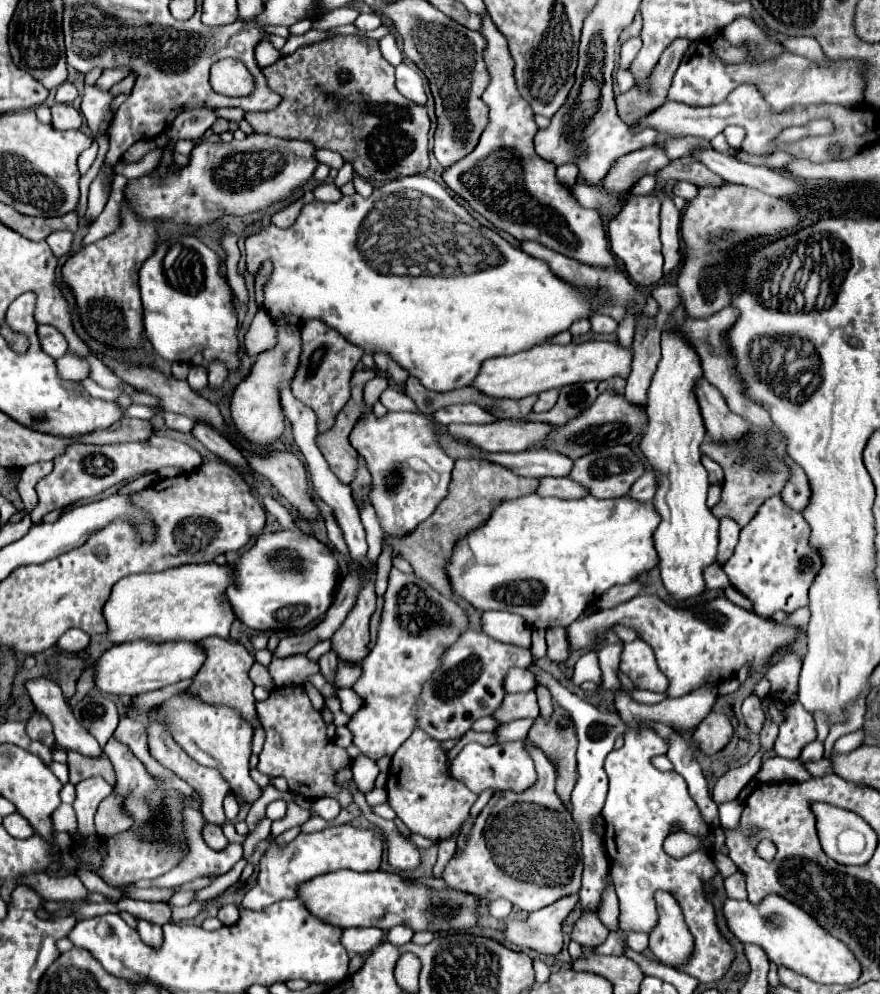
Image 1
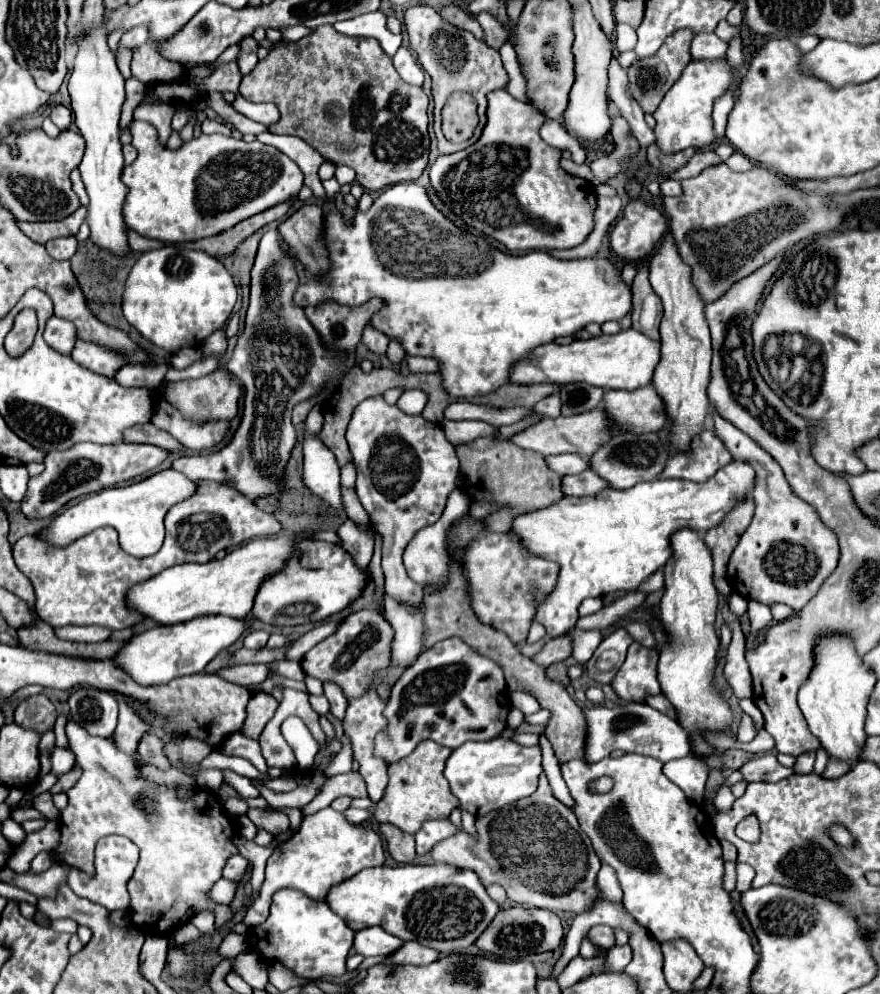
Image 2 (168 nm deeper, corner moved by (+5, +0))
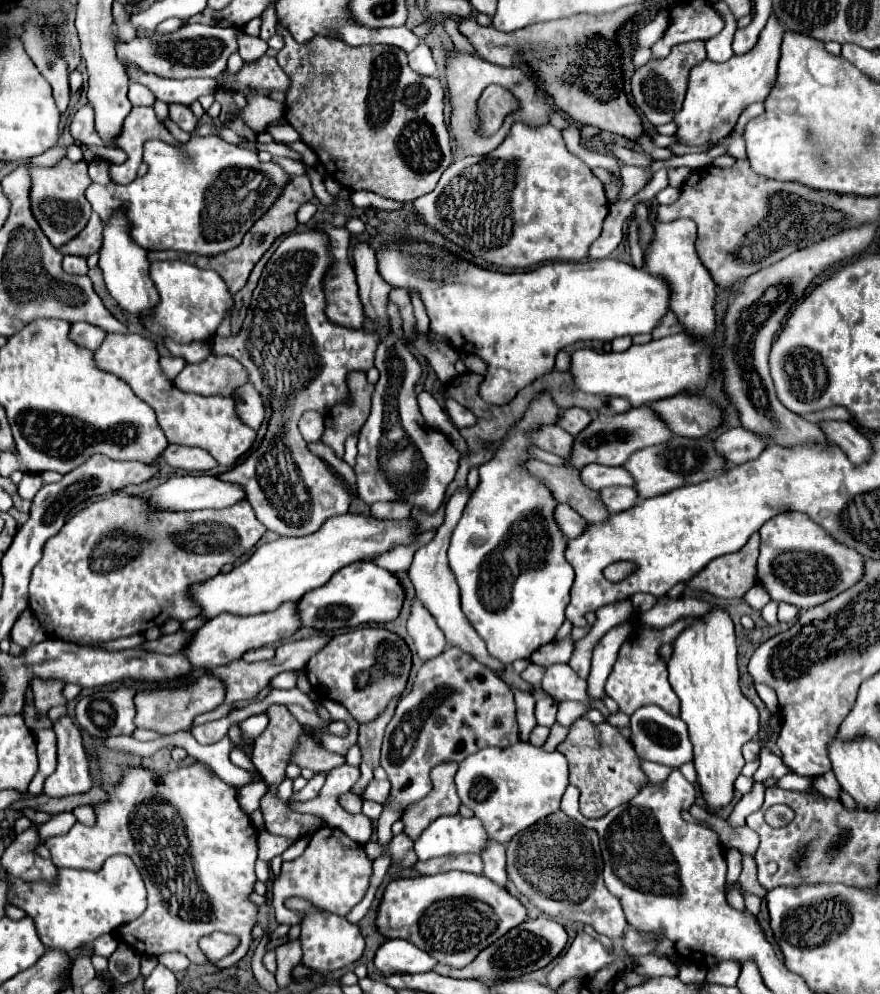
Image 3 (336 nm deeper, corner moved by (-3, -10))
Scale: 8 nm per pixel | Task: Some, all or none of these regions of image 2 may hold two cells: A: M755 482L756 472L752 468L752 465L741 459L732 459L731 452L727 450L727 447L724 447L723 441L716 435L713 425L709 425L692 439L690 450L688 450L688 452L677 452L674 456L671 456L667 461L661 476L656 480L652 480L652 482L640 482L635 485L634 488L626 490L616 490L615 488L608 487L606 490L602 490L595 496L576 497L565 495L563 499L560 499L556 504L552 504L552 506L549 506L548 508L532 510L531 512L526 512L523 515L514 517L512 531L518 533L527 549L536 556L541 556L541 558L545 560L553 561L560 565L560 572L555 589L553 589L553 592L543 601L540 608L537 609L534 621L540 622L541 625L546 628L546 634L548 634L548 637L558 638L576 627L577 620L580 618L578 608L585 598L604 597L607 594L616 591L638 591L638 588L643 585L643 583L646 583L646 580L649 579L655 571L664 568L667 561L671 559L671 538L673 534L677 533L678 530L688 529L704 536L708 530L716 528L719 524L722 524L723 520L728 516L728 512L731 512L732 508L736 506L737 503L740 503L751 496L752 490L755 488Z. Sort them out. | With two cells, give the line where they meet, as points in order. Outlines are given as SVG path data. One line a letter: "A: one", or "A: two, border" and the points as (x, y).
A: two, border (732, 459), (704, 481), (659, 477)

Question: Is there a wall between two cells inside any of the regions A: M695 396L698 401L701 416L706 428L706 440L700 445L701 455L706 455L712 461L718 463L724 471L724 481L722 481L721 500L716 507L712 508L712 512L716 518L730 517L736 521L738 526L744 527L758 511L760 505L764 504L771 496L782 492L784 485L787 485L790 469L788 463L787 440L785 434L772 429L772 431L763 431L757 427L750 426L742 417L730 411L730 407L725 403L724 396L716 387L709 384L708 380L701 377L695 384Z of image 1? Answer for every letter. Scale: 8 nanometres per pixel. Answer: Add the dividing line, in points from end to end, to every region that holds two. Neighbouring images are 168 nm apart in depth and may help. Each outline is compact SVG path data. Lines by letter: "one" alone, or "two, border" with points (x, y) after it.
A: two, border (750, 427), (748, 431), (737, 439), (726, 442), (710, 438), (706, 440)

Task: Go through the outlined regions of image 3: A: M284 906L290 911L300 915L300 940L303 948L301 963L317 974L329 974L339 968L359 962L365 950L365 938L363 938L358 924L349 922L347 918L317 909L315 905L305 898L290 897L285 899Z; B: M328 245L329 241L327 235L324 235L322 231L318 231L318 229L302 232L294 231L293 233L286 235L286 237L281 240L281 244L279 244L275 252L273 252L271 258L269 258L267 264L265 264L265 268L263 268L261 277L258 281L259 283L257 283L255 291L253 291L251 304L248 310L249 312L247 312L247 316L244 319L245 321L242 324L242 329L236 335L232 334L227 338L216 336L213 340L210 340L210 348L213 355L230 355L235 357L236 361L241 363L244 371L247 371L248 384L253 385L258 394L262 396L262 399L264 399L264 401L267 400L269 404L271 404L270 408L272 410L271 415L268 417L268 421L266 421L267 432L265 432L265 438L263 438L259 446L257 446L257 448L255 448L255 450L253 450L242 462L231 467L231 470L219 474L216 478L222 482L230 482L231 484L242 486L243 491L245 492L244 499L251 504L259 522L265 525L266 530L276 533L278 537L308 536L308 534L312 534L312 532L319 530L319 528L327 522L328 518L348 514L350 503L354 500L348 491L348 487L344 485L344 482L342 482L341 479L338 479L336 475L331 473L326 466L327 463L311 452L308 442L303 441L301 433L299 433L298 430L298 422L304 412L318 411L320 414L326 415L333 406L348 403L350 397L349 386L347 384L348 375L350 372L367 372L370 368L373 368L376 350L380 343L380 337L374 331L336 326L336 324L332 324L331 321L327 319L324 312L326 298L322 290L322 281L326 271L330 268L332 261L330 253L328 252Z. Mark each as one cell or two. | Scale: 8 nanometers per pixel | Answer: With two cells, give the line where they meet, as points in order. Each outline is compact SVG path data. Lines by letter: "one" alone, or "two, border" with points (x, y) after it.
A: one
B: one

